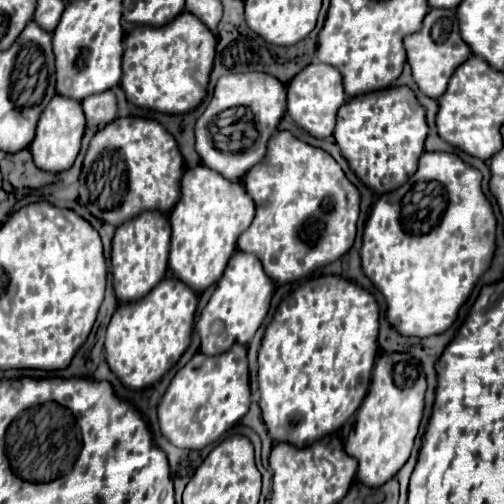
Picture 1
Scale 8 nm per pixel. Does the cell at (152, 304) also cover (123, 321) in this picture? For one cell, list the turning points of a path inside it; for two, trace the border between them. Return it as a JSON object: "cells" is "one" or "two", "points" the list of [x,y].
{"cells":"one","points":[[126,322]]}

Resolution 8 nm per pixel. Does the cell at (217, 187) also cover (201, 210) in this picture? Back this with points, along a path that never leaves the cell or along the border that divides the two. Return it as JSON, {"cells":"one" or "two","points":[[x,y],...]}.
{"cells":"one","points":[[202,210]]}

